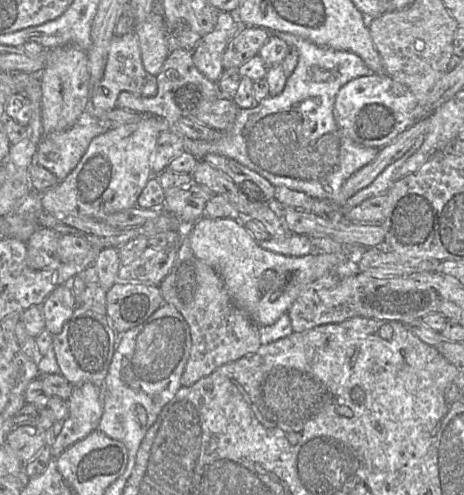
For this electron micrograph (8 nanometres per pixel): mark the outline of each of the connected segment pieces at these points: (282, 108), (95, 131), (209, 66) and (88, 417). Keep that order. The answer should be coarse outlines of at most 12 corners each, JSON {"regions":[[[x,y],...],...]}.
{"regions":[[[269,31],[298,51],[283,91],[239,109],[199,160],[333,201],[380,149],[334,102],[371,71],[356,54]],[[82,118],[44,135],[32,163],[63,180],[107,130]],[[220,12],[214,30],[191,51],[195,66],[217,83],[223,53],[240,29]],[[76,385],[53,458],[97,430],[102,388]]]}

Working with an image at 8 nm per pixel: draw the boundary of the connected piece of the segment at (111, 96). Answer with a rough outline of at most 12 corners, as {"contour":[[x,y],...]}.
{"contour":[[134,32],[112,39],[90,105],[115,109],[124,91],[154,97],[156,76],[144,69]]}

